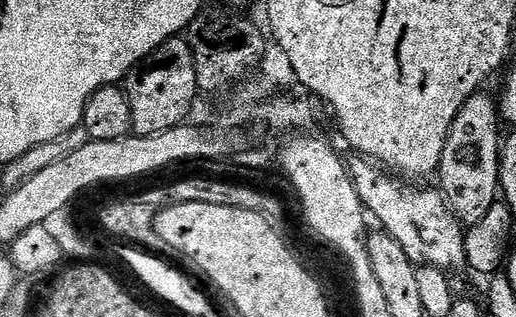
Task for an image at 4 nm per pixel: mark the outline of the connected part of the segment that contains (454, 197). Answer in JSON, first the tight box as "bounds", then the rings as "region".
{"bounds":[437,90,500,225],"region":[[[479,90],[464,102],[450,127],[444,142],[437,179],[442,179],[440,191],[451,211],[463,225],[475,224],[488,212],[500,196],[500,108],[485,90]]]}

